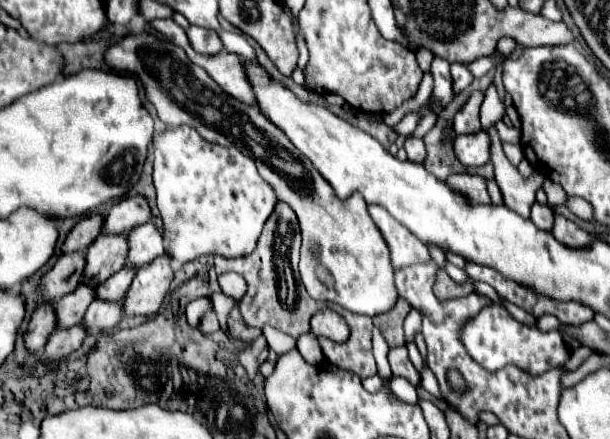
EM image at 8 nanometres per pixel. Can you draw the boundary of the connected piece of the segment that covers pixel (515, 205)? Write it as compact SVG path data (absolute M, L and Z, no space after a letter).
M490 129L488 135L492 139L492 163L494 163L496 183L504 195L504 203L508 203L512 211L524 215L524 219L530 219L530 207L536 201L536 189L542 187L544 177L534 173L534 179L524 179L518 173L518 169L506 159L496 129Z

